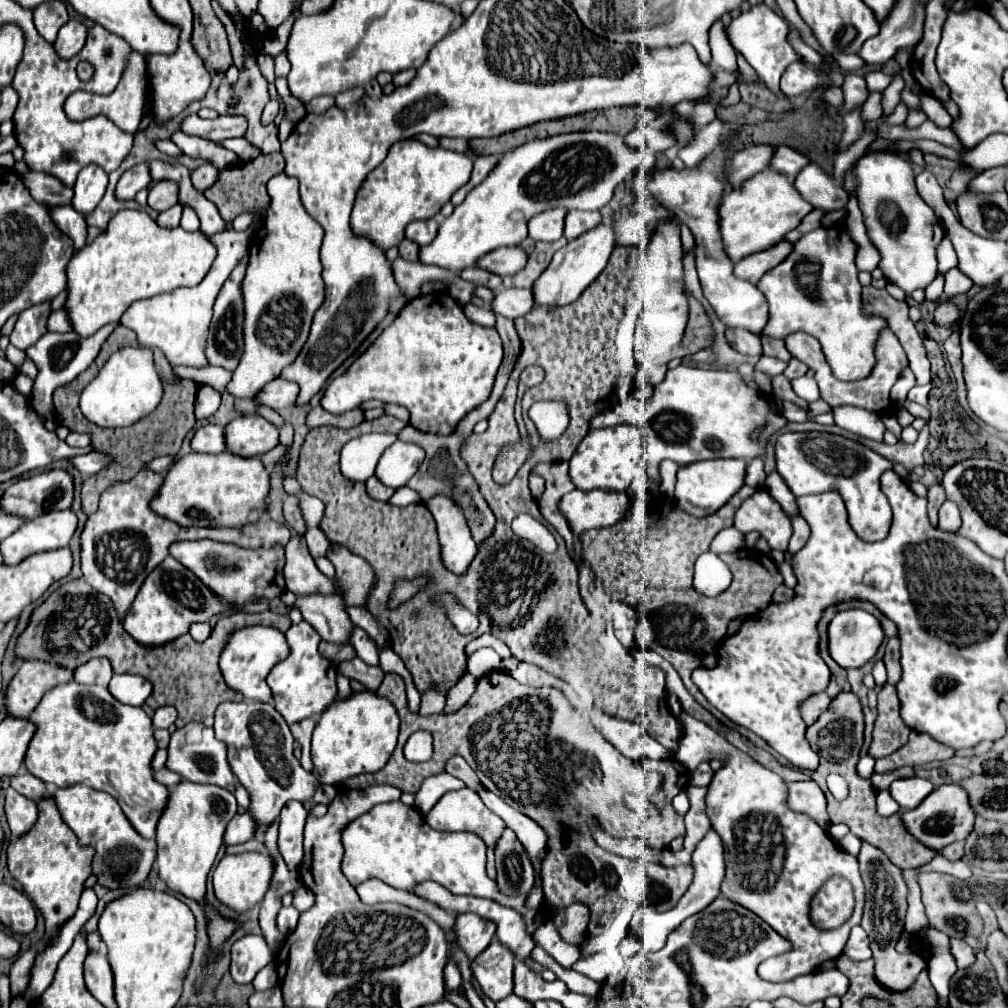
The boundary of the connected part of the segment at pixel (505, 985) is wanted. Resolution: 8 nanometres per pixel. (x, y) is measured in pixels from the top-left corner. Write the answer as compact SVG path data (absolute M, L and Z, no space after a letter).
M492 942L480 956L470 962L472 976L478 980L482 992L498 1002L512 994L512 962L514 954L500 942Z

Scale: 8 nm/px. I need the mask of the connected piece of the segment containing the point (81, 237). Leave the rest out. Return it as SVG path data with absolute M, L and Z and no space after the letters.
M50 206L50 218L52 222L68 236L74 238L74 248L80 250L80 246L86 244L86 220L72 210L72 206Z

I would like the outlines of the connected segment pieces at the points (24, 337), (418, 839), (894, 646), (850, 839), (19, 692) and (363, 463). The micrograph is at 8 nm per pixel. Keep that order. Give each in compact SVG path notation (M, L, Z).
M50 302L24 310L18 316L16 326L10 334L10 344L16 346L18 350L28 350L28 346L32 346L40 336L46 334L48 314L50 314Z
M378 804L372 810L366 812L366 816L358 816L356 820L352 820L342 834L342 842L344 842L344 858L342 858L342 874L348 878L348 882L352 886L362 884L368 878L378 878L394 888L402 888L402 890L412 890L414 884L424 882L424 880L434 880L442 886L446 886L450 892L454 894L470 894L470 896L482 896L482 898L492 898L504 906L512 906L516 908L528 926L528 932L532 934L536 930L536 926L542 924L542 918L538 914L538 910L528 910L524 908L524 900L526 896L520 898L504 898L498 890L496 890L496 882L490 880L486 876L486 844L478 834L472 832L438 832L432 830L426 824L426 818L412 806L404 806L404 804Z
M898 636L888 638L884 664L886 664L886 670L888 670L888 684L898 684L900 674L902 674L902 670L900 670L900 640L898 640Z
M848 834L848 836L844 836L842 840L840 840L840 848L842 850L846 850L848 854L858 854L858 850L860 850L860 844L862 844L862 840L860 838L856 838L856 836L852 836L852 834Z
M34 660L24 662L4 690L6 714L14 718L26 718L36 708L36 702L40 702L46 690L70 678L72 672L60 670L60 666L44 666L44 662Z
M364 434L350 440L340 454L340 472L348 480L366 482L374 474L380 454L396 440L396 434Z

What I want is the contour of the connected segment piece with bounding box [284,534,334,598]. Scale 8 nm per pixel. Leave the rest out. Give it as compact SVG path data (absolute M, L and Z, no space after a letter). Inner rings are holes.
M294 534L286 544L284 578L286 578L286 590L290 590L298 598L316 592L334 594L332 582L318 572L302 534Z

